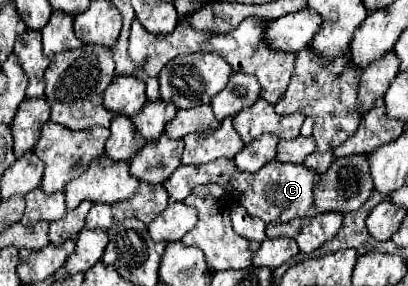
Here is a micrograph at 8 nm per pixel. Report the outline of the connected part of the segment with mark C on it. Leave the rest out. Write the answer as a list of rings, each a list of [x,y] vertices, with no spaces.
[[[215,159],[207,165],[177,167],[175,173],[163,185],[165,185],[169,197],[173,195],[173,201],[185,201],[185,197],[189,197],[197,185],[219,183],[225,191],[229,187],[231,197],[235,197],[235,201],[241,203],[251,217],[259,217],[265,223],[287,223],[295,217],[315,217],[317,215],[315,205],[313,205],[313,181],[315,181],[315,171],[311,171],[303,163],[293,165],[293,163],[271,161],[265,167],[261,167],[257,173],[241,173],[235,167],[233,159]]]

